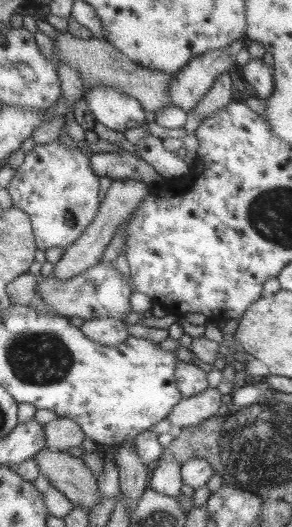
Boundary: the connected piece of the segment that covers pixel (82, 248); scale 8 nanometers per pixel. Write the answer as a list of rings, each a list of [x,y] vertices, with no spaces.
[[[130,178],[128,180],[113,180],[111,185],[104,200],[100,202],[95,219],[84,229],[76,242],[65,248],[62,259],[56,262],[52,276],[56,276],[58,282],[70,280],[70,278],[86,272],[88,268],[100,264],[104,250],[110,244],[117,227],[133,215],[140,205],[140,201],[149,194],[151,189],[146,183],[140,182],[140,180],[130,180]]]

